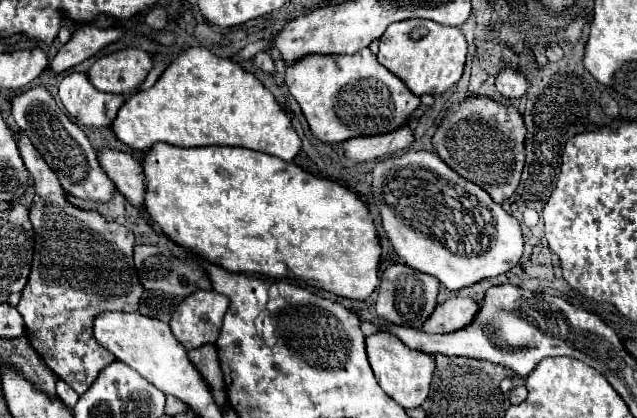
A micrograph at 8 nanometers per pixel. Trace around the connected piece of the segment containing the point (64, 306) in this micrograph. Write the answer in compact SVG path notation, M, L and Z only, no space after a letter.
M23 131L17 145L25 161L25 167L35 181L35 193L37 193L29 209L29 219L35 229L33 265L31 265L29 281L21 291L21 301L17 305L17 311L25 319L25 335L33 345L33 349L37 351L37 355L45 361L45 365L51 371L55 371L55 375L61 381L65 381L71 389L83 395L91 387L99 371L115 361L115 357L105 347L99 347L99 343L93 339L95 317L105 311L123 311L123 313L139 311L143 285L139 283L139 275L133 265L135 235L125 225L107 221L97 211L85 211L69 203L57 175L49 169L49 165L43 161L43 157L31 145L31 141L25 137Z

